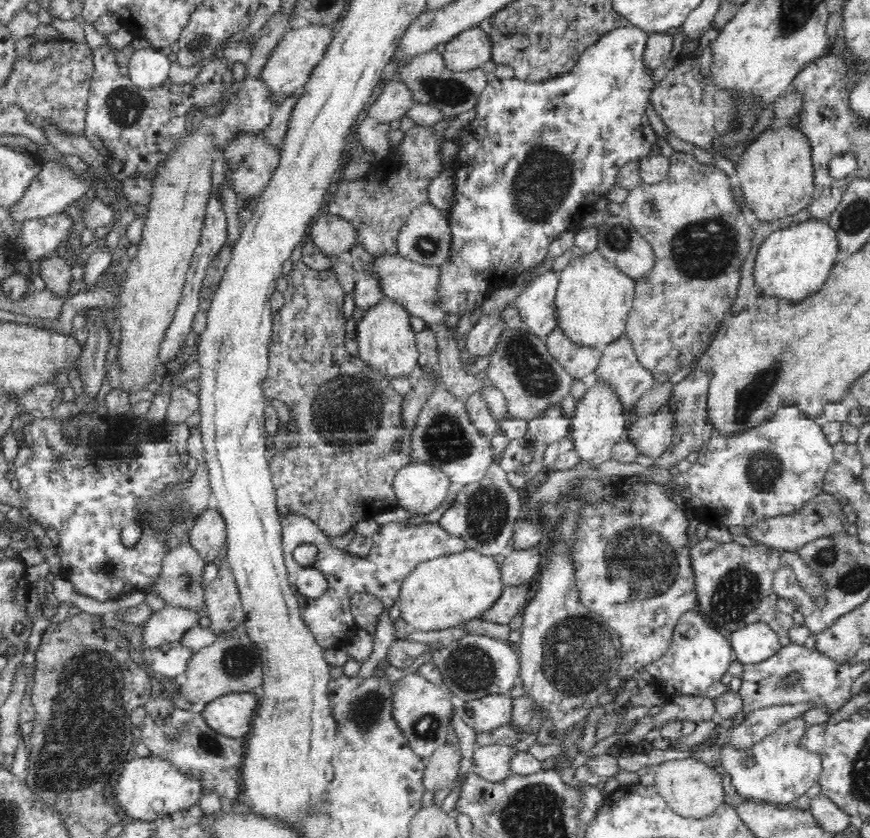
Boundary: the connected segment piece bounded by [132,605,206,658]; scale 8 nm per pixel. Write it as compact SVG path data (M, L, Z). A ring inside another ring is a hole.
M170 606L155 611L143 623L142 645L136 650L132 648L136 658L146 647L158 646L173 640L181 640L182 636L192 628L198 626L200 618L206 614L205 606L200 611L182 606Z

